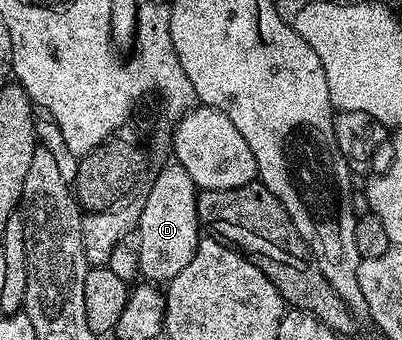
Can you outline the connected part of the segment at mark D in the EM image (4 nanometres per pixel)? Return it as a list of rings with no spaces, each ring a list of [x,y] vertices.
[[[170,162],[151,182],[146,201],[138,212],[138,228],[136,224],[138,270],[143,281],[158,286],[169,285],[170,280],[176,278],[176,274],[180,274],[188,262],[192,262],[200,239],[198,194],[199,189],[192,178],[176,162]]]

